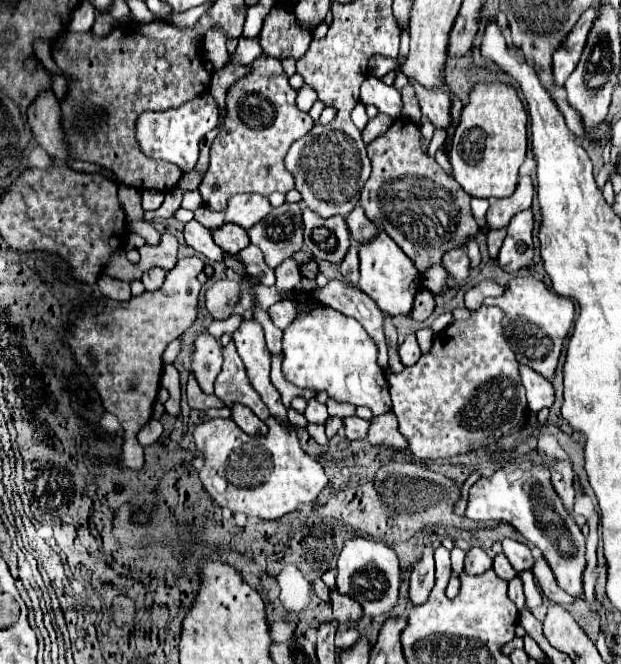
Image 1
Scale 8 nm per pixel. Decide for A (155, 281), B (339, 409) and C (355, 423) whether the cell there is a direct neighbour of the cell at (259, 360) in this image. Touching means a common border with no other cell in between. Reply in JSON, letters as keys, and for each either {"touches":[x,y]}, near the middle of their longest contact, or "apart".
{"A":"apart","B":"apart","C":"apart"}

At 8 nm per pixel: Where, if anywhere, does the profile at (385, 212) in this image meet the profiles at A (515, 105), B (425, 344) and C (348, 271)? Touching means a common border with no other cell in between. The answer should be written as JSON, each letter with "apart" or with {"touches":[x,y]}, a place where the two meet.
{"A":{"touches":[461,187]},"B":"apart","C":"apart"}

